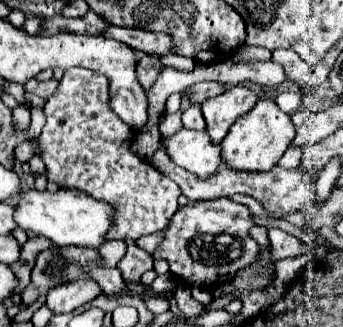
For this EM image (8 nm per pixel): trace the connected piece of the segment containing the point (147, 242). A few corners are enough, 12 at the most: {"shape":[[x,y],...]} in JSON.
{"shape":[[161,233],[139,237],[135,245],[147,253],[155,251]]}

